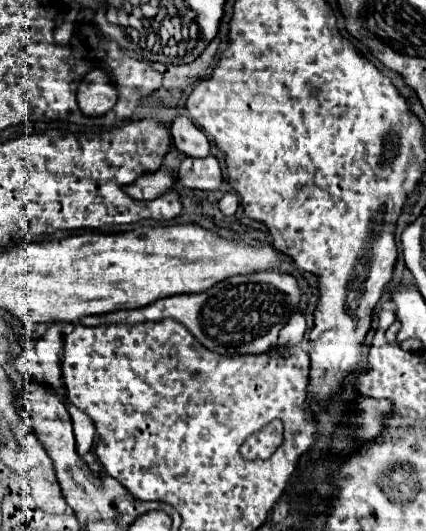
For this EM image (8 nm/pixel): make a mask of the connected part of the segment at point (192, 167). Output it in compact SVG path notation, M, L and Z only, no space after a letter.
M212 155L204 159L186 157L180 165L178 179L186 189L202 189L202 191L216 191L222 185L222 169L218 159Z

